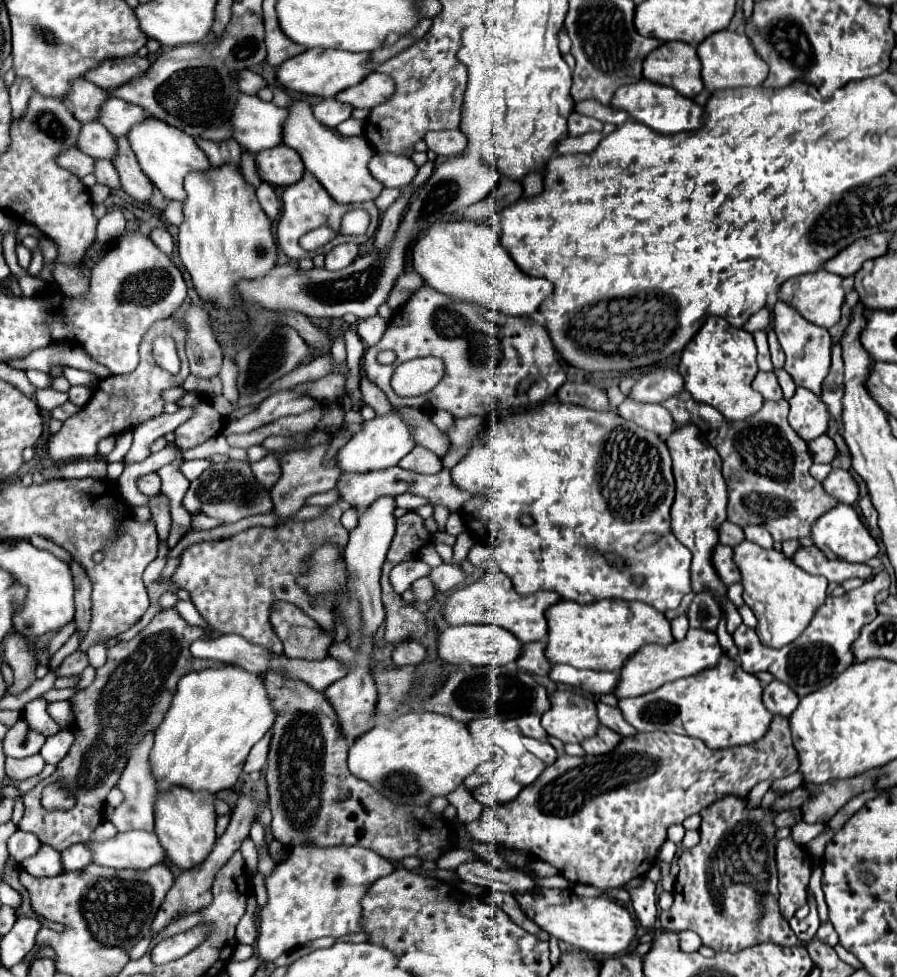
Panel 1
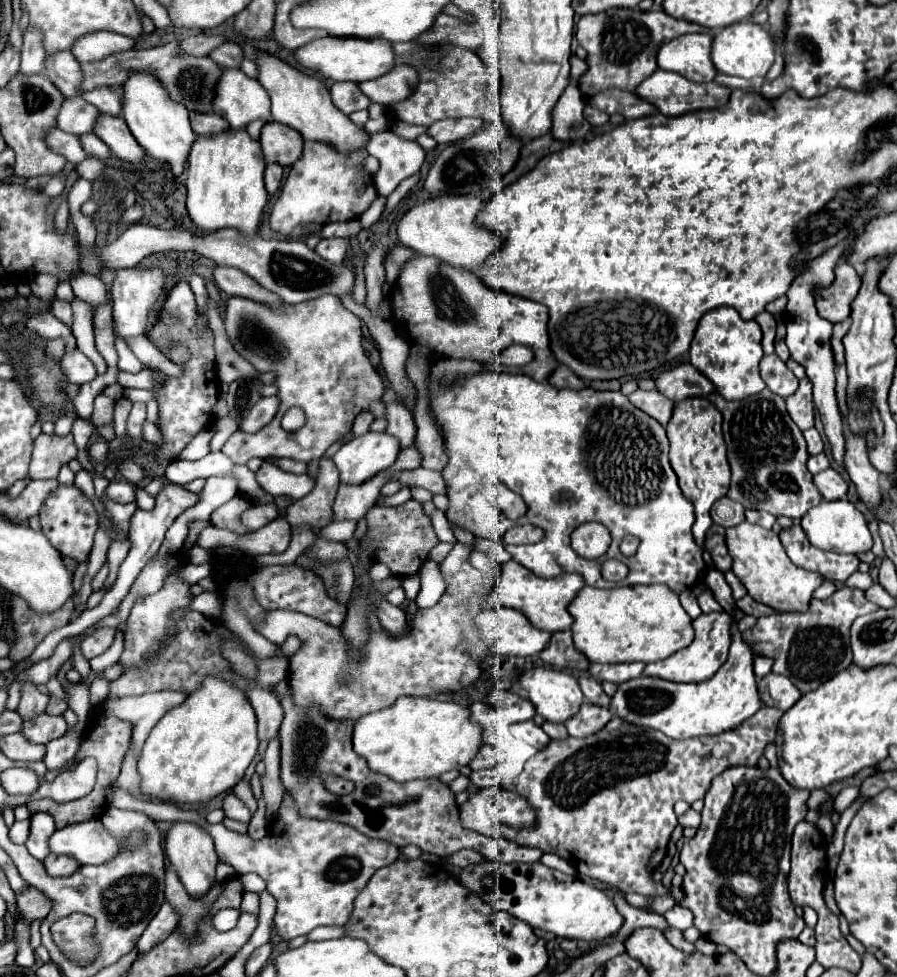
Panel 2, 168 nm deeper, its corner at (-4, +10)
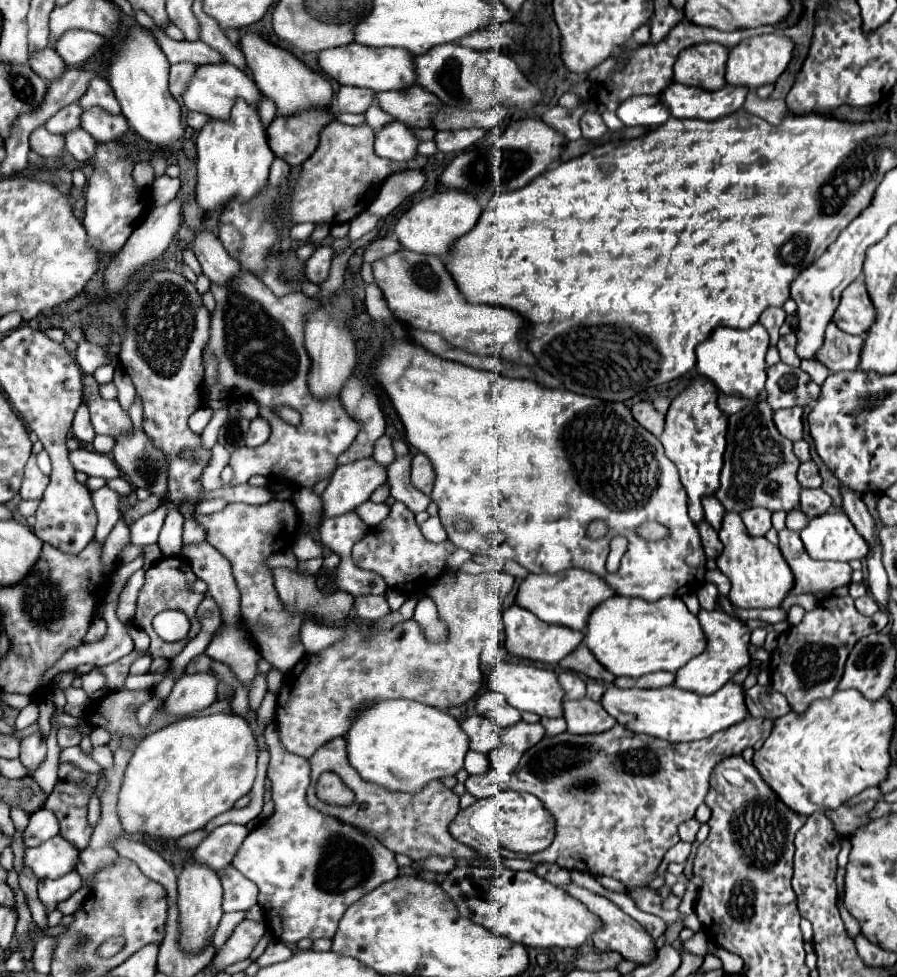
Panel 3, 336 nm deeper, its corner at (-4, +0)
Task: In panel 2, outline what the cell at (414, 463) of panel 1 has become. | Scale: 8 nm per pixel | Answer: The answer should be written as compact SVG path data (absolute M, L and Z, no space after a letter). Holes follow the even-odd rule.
M411 444L411 446L407 446L405 450L401 450L399 452L399 456L397 456L397 460L395 460L395 464L391 466L391 470L411 470L411 468L419 468L419 464L421 464L421 452L417 450L417 446L415 444Z

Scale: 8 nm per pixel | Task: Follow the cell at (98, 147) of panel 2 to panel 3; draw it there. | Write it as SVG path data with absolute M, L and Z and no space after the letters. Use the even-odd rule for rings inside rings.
M75 128L73 132L63 134L65 138L65 150L79 162L85 162L93 156L95 152L95 140L91 134L87 134L83 128Z

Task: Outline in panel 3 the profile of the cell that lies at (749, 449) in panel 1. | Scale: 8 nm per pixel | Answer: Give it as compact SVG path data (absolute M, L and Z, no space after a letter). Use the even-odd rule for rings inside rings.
M767 402L729 416L729 436L723 456L725 464L721 470L721 486L715 492L715 498L729 512L743 512L753 506L763 506L771 512L789 512L791 508L799 508L801 488L795 480L795 472L801 462L795 460L793 442L785 436L779 436L771 416L773 410Z

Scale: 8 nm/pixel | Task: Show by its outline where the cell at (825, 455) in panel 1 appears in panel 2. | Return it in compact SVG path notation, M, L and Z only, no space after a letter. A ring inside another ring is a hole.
M809 428L807 432L803 432L805 440L807 440L807 452L809 454L821 454L823 452L823 438L815 428Z

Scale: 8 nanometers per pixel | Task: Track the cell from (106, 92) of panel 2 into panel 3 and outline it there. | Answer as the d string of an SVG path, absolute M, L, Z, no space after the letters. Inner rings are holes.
M95 76L87 88L87 92L81 96L81 100L77 102L81 108L91 108L91 106L99 106L111 114L119 114L119 102L109 86L109 82L105 78Z

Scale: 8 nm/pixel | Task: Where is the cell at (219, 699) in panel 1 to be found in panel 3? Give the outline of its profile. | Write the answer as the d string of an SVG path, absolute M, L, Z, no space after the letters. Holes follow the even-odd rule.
M213 714L203 718L183 718L149 736L145 736L125 768L117 814L127 834L143 834L149 838L177 840L189 832L205 828L209 820L233 808L233 804L245 796L255 780L257 744L249 724L239 716Z

